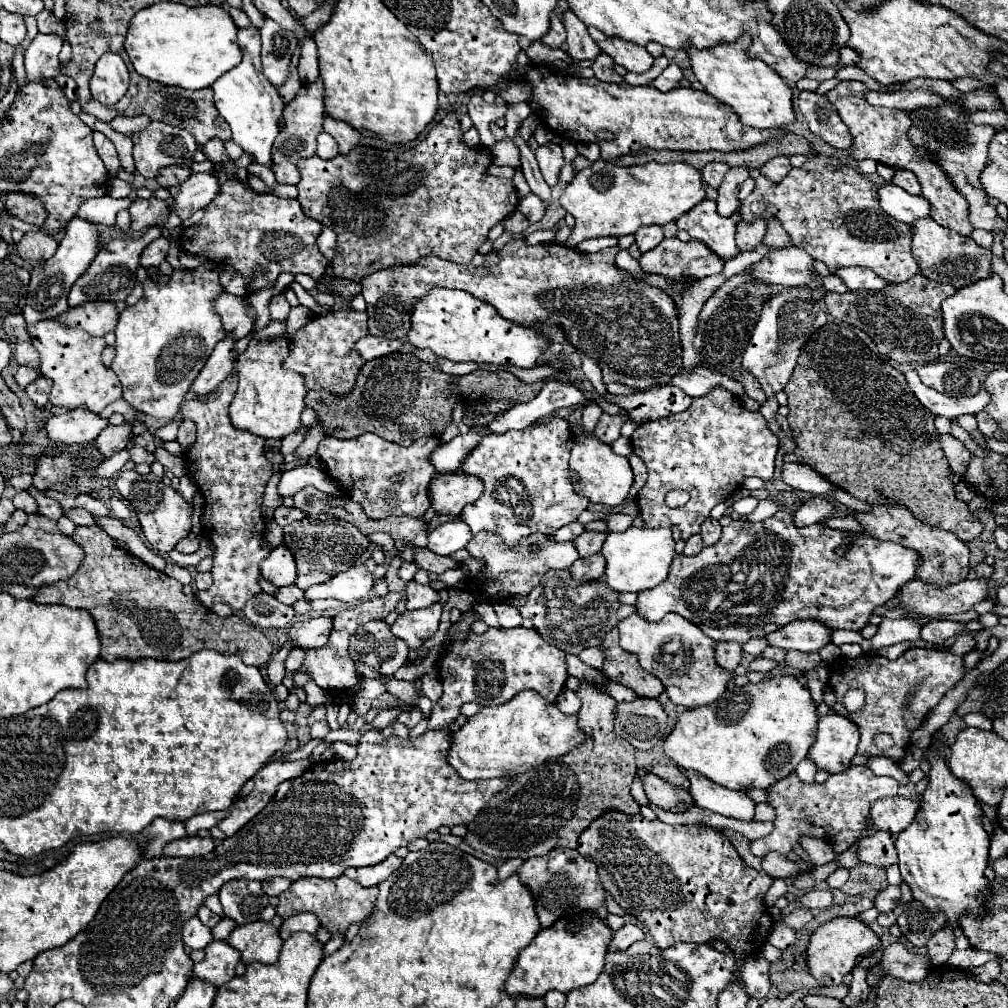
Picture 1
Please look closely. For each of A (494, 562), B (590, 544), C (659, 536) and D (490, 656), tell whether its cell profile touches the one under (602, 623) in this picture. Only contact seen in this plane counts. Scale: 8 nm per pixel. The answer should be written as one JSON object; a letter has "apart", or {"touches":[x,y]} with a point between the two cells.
{"A":{"touches":[543,574]},"B":"apart","C":{"touches":[611,587]},"D":{"touches":[548,642]}}

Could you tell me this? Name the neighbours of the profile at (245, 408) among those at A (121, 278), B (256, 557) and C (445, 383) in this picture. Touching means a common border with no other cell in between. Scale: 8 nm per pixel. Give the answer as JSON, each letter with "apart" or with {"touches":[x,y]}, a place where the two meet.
{"A":"apart","B":{"touches":[229,415]},"C":{"touches":[305,399]}}

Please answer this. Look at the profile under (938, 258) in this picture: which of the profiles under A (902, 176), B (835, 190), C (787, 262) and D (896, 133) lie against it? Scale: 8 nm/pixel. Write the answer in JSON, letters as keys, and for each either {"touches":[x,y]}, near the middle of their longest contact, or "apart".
{"A":"apart","B":{"touches":[911,249]},"C":"apart","D":{"touches":[949,228]}}

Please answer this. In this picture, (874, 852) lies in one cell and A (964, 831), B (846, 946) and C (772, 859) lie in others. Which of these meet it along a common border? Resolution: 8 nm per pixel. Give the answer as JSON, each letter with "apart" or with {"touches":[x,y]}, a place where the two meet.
{"A":{"touches":[896,849]},"B":"apart","C":"apart"}

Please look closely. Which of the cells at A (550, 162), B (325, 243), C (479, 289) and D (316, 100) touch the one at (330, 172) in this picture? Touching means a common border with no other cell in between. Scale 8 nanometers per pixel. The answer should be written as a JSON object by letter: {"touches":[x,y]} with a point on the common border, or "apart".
{"A":"apart","B":{"touches":[336,240]},"C":{"touches":[416,263]},"D":{"touches":[298,168]}}

